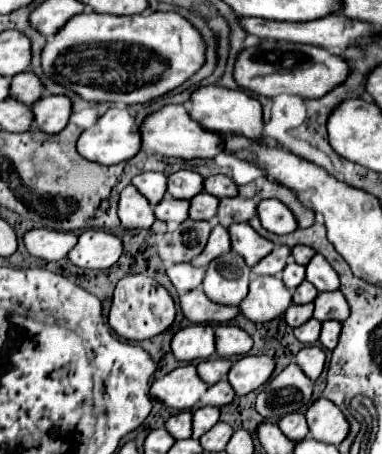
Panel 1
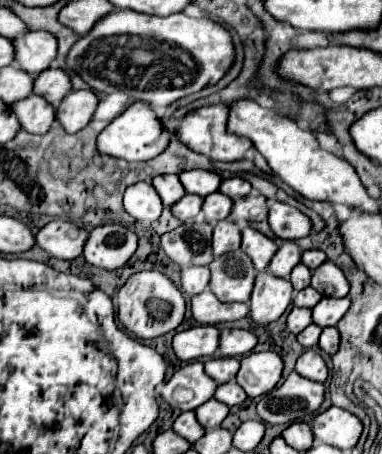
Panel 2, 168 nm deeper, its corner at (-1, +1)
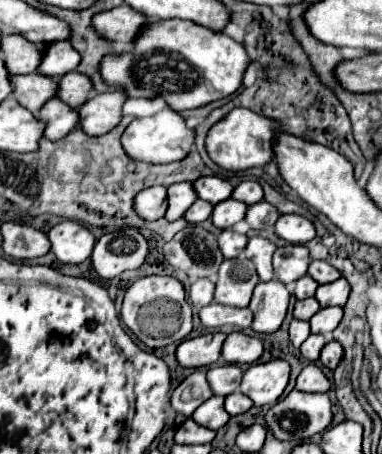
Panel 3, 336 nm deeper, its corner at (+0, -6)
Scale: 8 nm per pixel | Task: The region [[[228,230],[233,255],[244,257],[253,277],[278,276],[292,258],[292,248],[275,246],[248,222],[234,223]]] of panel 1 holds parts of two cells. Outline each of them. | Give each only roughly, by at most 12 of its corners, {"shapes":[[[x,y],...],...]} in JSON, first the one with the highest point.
{"shapes":[[[248,222],[228,228],[233,255],[254,268],[276,247]],[[276,246],[250,268],[251,275],[278,276],[292,258],[292,248]]]}

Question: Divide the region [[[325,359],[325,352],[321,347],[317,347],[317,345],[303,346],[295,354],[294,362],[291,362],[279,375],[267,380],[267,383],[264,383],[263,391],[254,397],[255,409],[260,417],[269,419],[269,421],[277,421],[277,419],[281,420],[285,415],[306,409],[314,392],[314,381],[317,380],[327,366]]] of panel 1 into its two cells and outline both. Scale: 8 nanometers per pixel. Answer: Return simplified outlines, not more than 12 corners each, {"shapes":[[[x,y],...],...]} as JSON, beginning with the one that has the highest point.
{"shapes":[[[317,345],[303,346],[294,362],[313,382],[327,366]],[[295,362],[254,397],[269,421],[303,411],[313,380]]]}

